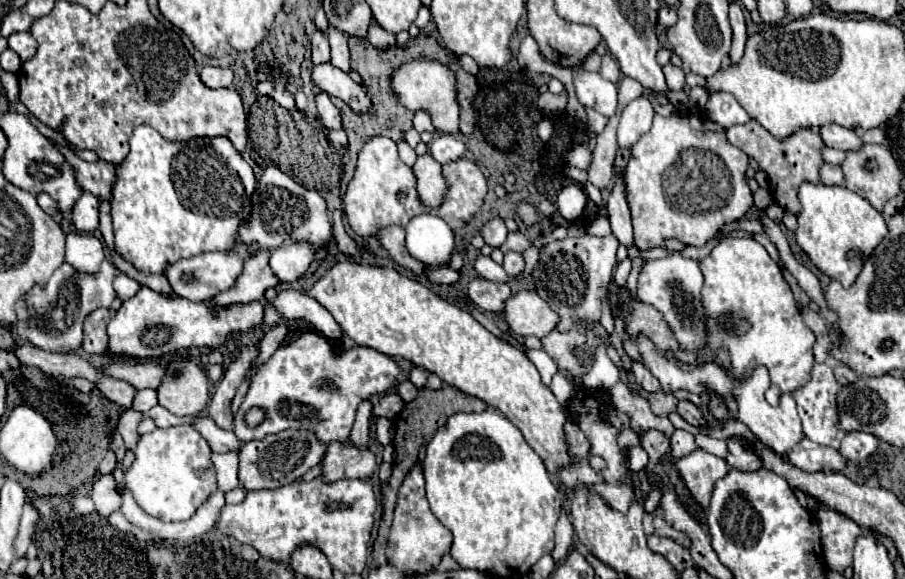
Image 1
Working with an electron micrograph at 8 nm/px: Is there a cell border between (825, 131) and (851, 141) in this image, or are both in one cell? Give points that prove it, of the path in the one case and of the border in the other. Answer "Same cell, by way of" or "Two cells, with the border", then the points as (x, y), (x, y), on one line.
Same cell, by way of (837, 137)

